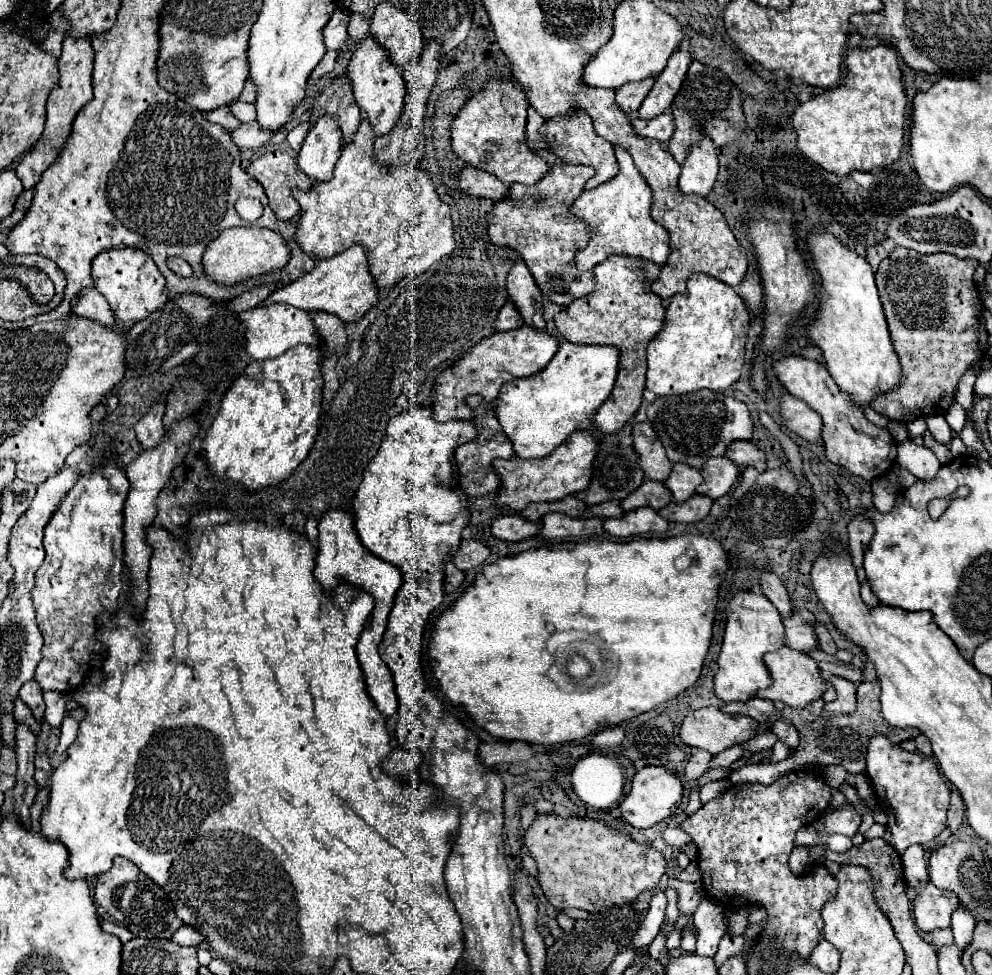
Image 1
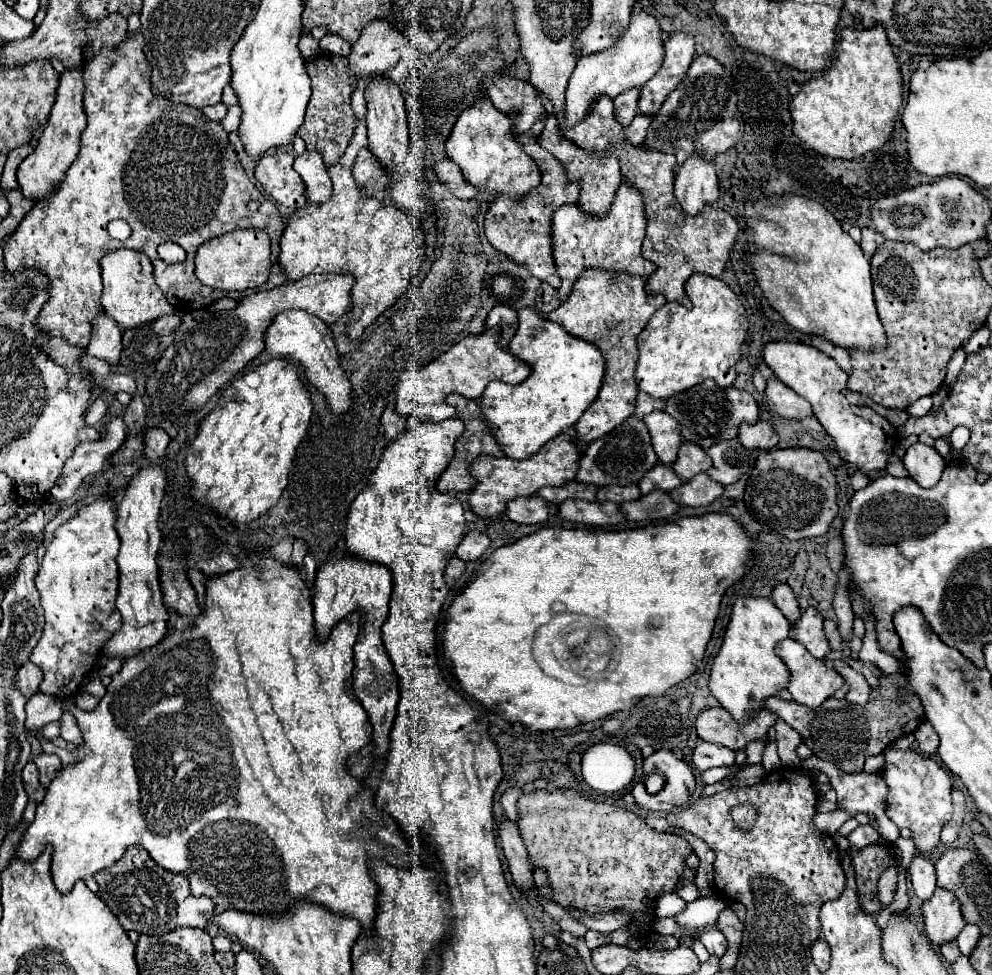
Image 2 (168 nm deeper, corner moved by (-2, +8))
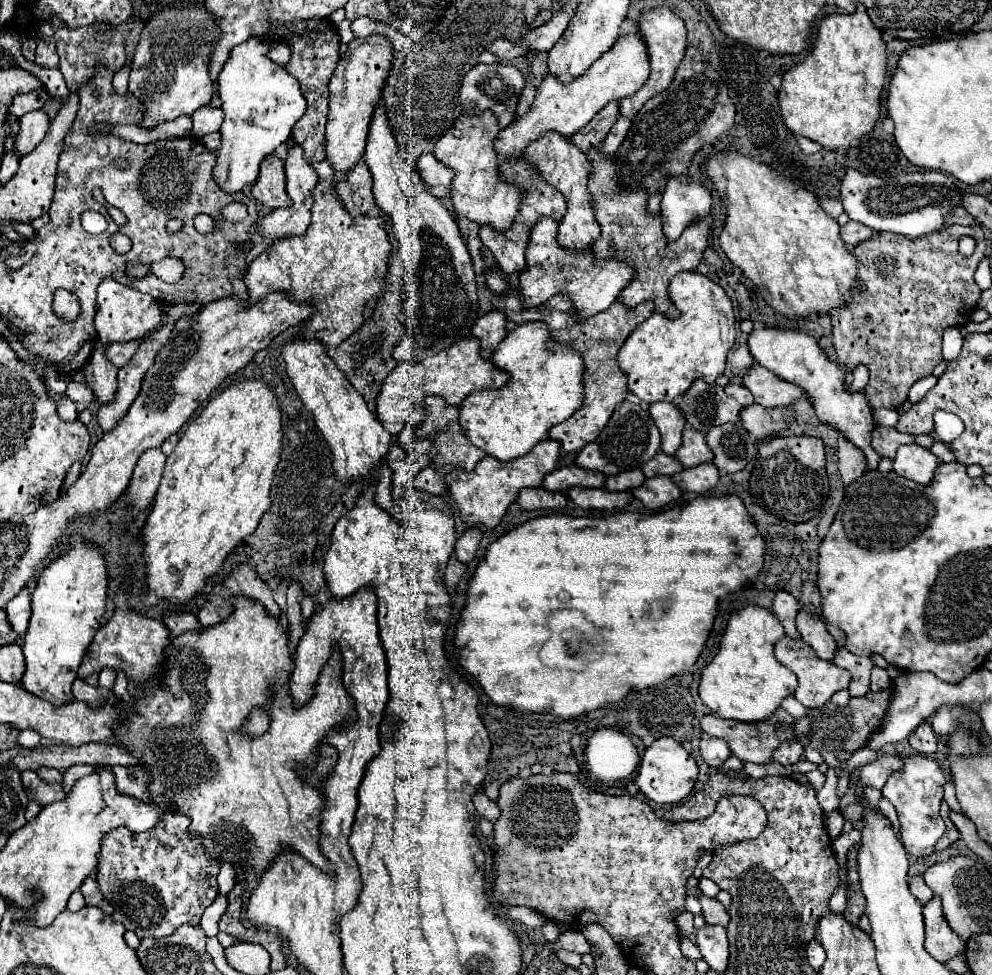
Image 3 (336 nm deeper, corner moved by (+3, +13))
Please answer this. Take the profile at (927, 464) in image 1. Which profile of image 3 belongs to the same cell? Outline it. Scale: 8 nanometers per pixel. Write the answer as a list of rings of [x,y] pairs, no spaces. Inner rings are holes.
[[[915,443],[901,445],[897,449],[897,457],[893,459],[893,471],[899,477],[911,479],[921,485],[929,485],[933,479],[933,471],[939,465],[939,459],[929,451]]]

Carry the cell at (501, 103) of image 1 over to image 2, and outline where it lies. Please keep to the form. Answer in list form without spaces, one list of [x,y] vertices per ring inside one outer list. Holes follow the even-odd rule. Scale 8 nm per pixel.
[[[480,96],[458,116],[446,140],[446,154],[460,166],[464,178],[470,184],[478,186],[484,194],[492,194],[484,196],[488,200],[492,200],[498,192],[520,198],[526,190],[540,184],[538,164],[516,142],[512,132],[512,118],[494,108],[494,104],[486,96]]]

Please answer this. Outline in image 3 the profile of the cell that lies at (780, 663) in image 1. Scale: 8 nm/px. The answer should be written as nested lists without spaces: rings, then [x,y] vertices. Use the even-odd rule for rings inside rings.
[[[783,637],[779,639],[777,647],[775,647],[775,657],[781,665],[785,665],[787,669],[791,669],[797,679],[799,679],[799,687],[795,691],[795,699],[799,703],[803,703],[805,707],[813,709],[813,707],[823,707],[833,693],[841,691],[841,689],[847,689],[849,687],[849,681],[851,681],[851,673],[847,669],[841,669],[837,667],[835,663],[831,661],[825,661],[825,659],[819,659],[817,653],[801,639],[789,639],[789,637]]]

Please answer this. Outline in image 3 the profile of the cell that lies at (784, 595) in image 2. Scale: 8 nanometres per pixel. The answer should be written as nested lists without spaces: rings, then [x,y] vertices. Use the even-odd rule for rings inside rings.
[[[779,591],[773,601],[773,613],[777,615],[781,625],[785,627],[785,635],[789,635],[791,639],[797,639],[799,637],[799,631],[795,627],[795,617],[799,613],[797,599],[787,591]]]

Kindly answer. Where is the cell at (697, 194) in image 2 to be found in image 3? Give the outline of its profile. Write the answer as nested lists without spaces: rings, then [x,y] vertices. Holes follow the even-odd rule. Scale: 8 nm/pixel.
[[[669,179],[661,199],[661,223],[667,243],[681,237],[683,229],[699,217],[709,215],[711,193],[701,183],[681,183]]]

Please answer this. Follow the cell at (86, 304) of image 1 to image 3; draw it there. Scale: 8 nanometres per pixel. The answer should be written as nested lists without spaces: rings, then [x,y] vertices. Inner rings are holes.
[[[97,343],[89,363],[83,367],[83,375],[101,405],[111,403],[117,395],[117,371],[117,367],[109,367],[105,351],[101,351],[101,343]]]

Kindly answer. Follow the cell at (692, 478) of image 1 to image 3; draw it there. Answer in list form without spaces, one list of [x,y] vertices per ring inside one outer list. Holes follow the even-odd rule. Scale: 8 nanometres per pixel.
[[[685,429],[683,431],[683,443],[677,449],[675,457],[683,463],[683,467],[695,467],[705,461],[713,459],[713,451],[705,443],[705,437],[695,431],[695,429]]]

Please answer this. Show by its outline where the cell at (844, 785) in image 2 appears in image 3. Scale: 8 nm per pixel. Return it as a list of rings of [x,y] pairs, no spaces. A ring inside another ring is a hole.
[[[883,755],[879,759],[875,759],[873,763],[867,763],[861,767],[859,771],[859,783],[871,785],[875,789],[883,789],[883,785],[887,783],[887,777],[895,771],[899,771],[903,767],[903,757],[897,755]]]

